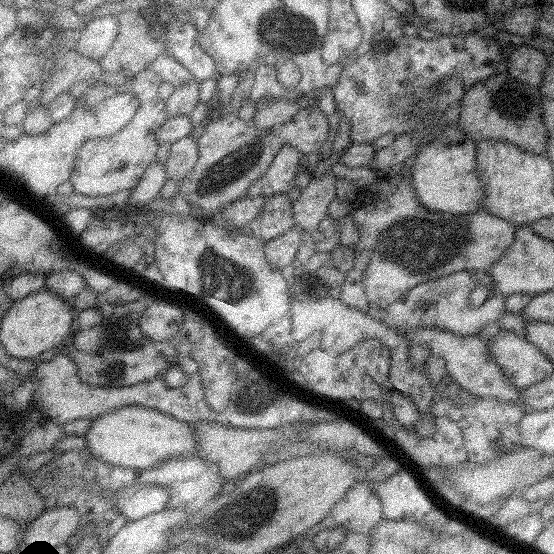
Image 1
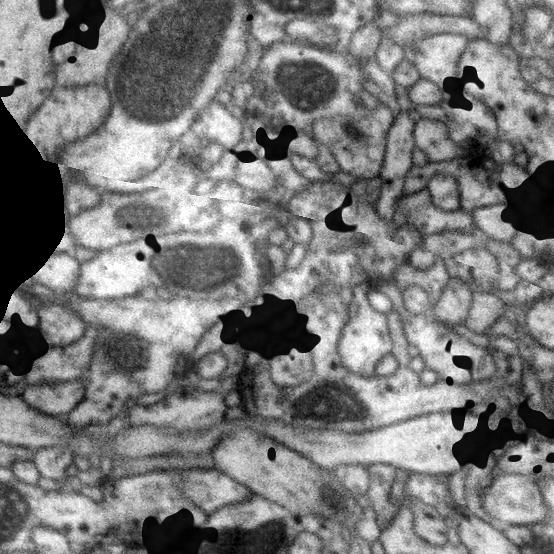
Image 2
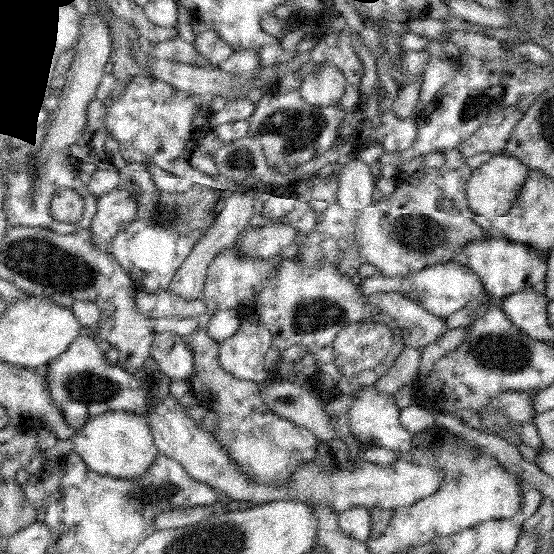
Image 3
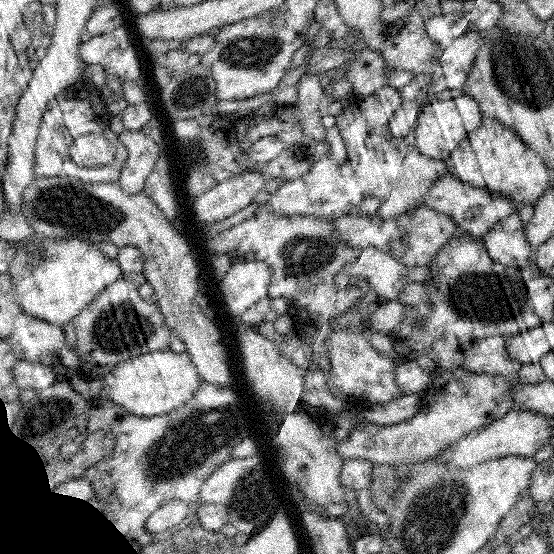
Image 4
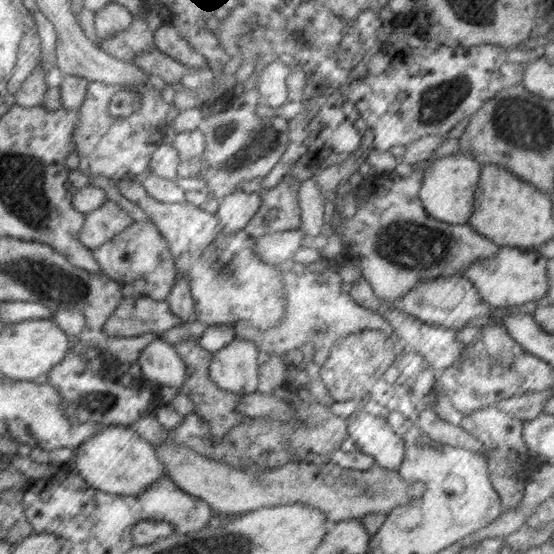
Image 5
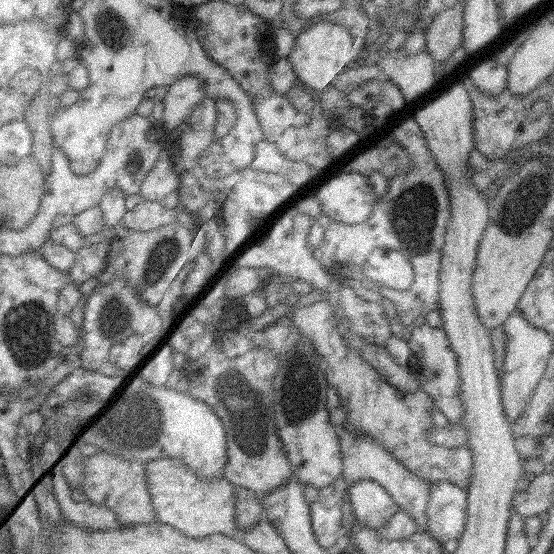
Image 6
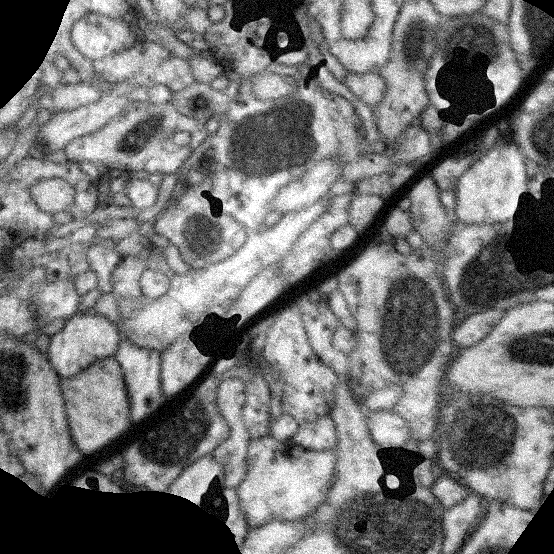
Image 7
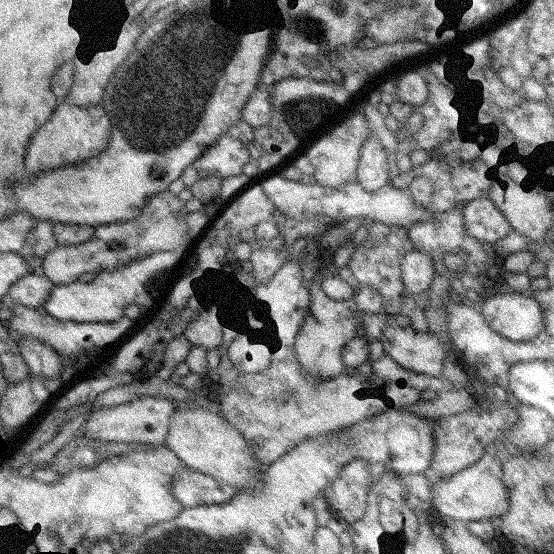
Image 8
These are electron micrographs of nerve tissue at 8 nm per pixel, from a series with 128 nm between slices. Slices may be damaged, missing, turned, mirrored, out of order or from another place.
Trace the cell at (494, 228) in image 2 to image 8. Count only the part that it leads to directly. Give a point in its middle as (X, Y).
(482, 219)

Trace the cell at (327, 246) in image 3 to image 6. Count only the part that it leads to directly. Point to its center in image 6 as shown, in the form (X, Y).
(240, 389)

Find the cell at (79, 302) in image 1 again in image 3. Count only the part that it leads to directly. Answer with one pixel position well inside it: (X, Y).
(168, 304)

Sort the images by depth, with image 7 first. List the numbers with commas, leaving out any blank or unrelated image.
7, 4, 3, 5, 1, 6, 2, 8

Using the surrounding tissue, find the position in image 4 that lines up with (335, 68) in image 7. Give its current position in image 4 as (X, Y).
(133, 154)

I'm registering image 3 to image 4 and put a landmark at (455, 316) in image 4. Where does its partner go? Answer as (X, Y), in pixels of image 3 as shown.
(464, 367)

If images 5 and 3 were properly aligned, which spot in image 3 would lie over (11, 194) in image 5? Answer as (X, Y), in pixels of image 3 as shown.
(20, 182)

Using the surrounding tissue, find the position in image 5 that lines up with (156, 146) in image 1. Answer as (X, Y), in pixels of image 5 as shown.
(160, 142)

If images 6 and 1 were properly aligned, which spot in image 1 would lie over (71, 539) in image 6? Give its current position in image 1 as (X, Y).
(533, 47)

